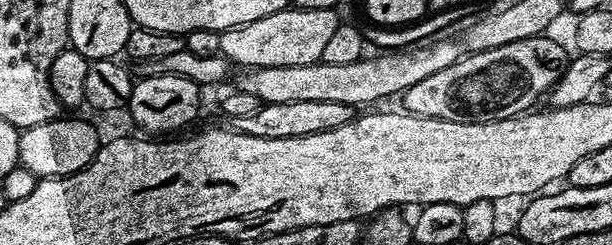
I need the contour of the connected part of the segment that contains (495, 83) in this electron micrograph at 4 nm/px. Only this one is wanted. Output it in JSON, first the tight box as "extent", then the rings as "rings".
{"extent":[400,34,568,124],"rings":[[[543,34],[541,36],[533,36],[532,38],[524,38],[520,42],[508,42],[504,46],[496,46],[489,48],[483,52],[471,52],[463,54],[455,64],[448,66],[444,70],[436,70],[436,74],[428,74],[428,78],[423,78],[422,81],[416,82],[416,86],[408,86],[406,92],[401,93],[400,101],[402,100],[401,107],[409,112],[411,116],[423,116],[424,118],[440,118],[448,122],[464,122],[465,124],[483,124],[484,122],[496,122],[504,118],[512,118],[513,116],[523,115],[535,107],[534,104],[538,99],[545,97],[553,88],[554,84],[562,77],[562,70],[568,63],[568,55],[554,40],[549,40],[549,35]]]}

